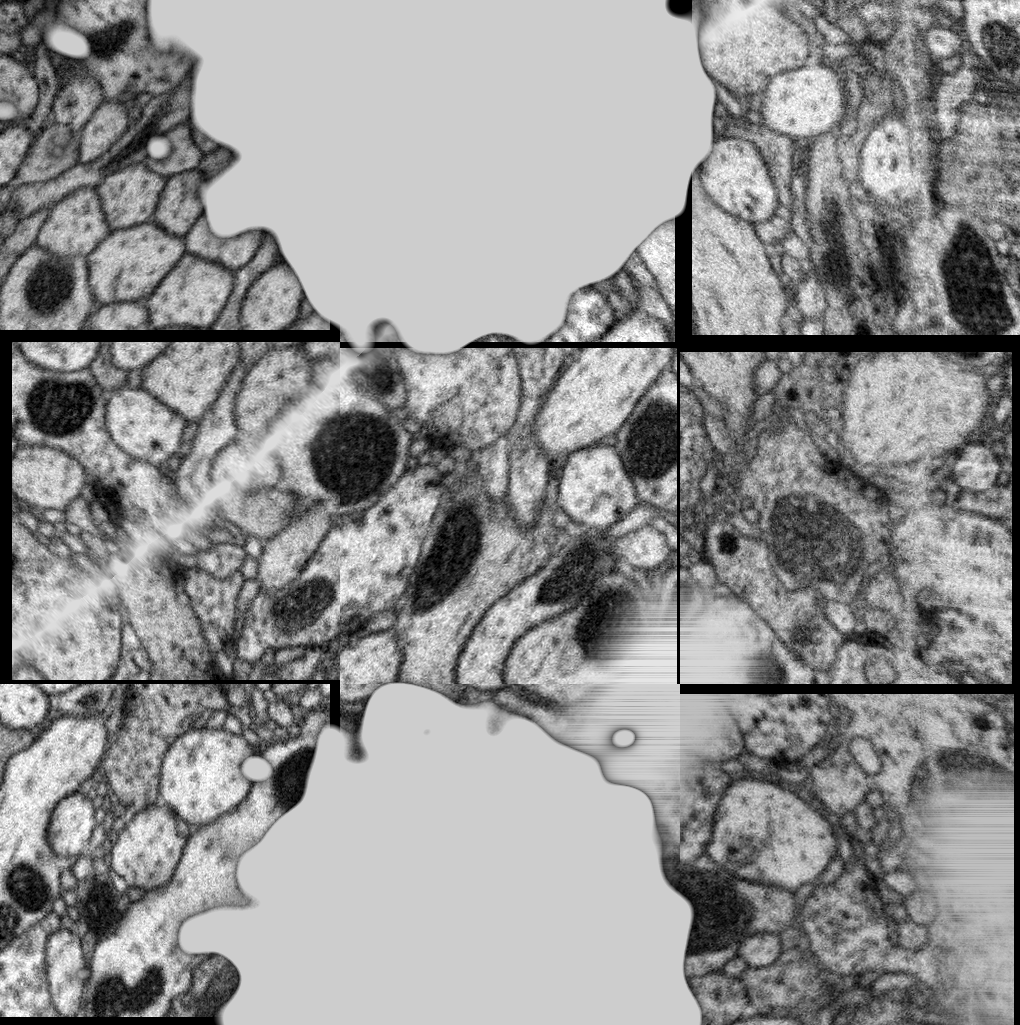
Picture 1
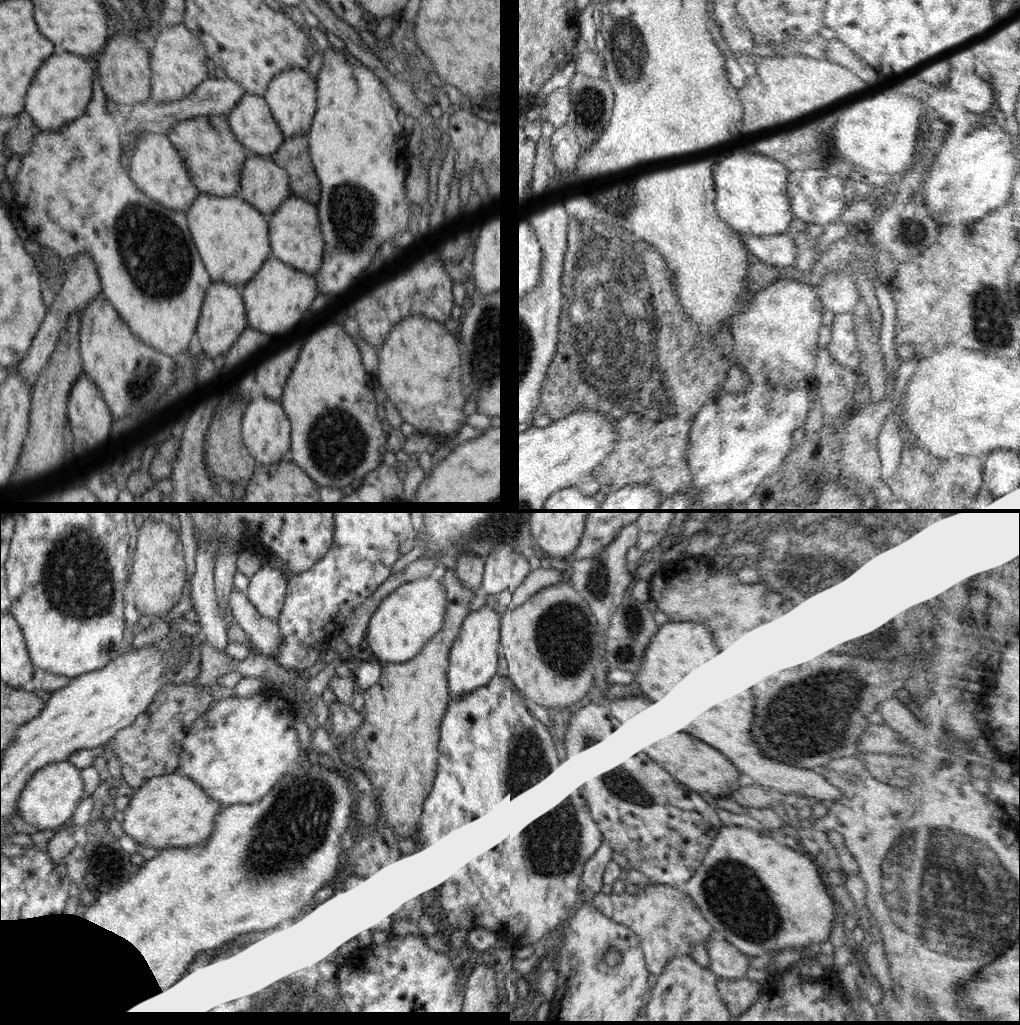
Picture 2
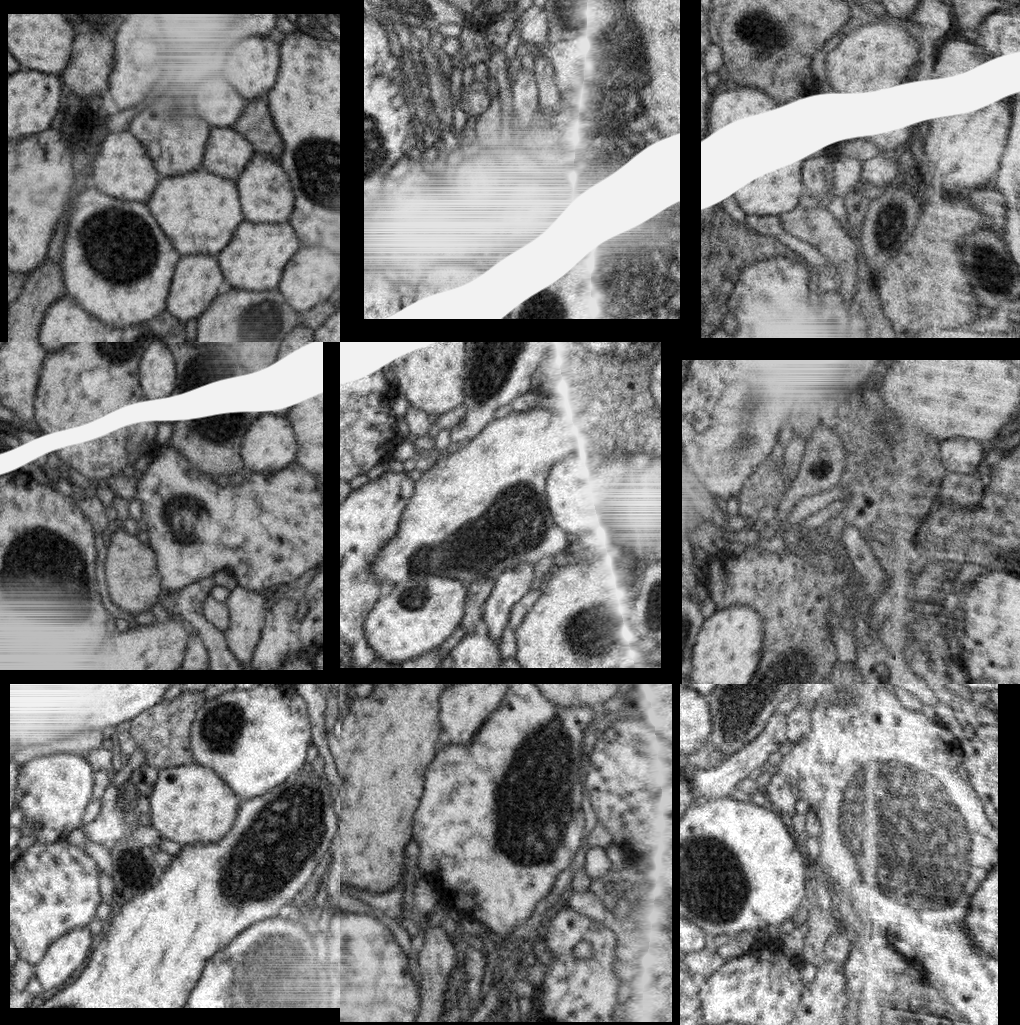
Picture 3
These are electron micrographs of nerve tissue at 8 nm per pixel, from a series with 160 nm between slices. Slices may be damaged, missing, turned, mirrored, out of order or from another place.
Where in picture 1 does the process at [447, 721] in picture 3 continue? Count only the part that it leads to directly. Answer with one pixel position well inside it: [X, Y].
[562, 584]

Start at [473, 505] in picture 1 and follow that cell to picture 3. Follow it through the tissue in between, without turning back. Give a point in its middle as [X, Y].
[379, 755]

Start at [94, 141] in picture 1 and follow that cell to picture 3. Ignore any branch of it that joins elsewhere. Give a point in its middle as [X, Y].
[141, 49]

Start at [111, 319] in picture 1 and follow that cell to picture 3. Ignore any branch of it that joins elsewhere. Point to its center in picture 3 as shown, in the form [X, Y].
[197, 281]

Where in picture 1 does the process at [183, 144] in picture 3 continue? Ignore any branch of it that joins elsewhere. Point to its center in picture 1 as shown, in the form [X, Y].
[132, 197]

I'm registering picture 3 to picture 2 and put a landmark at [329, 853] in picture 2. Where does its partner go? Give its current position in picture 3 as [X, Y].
[328, 836]

